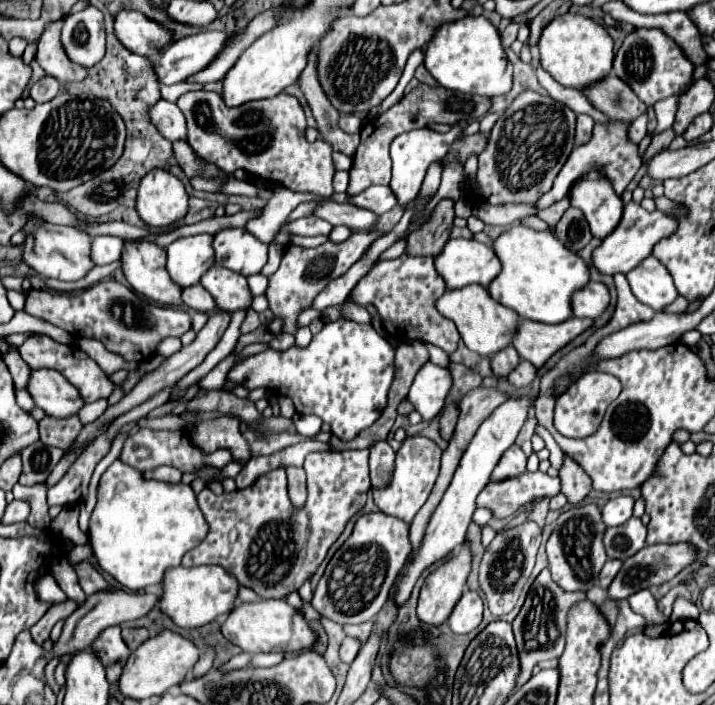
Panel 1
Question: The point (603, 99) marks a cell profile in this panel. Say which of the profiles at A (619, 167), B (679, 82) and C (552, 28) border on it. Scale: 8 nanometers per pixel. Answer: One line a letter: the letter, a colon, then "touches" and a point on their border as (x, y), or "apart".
A: touches (620, 121)
B: touches (631, 89)
C: touches (599, 82)

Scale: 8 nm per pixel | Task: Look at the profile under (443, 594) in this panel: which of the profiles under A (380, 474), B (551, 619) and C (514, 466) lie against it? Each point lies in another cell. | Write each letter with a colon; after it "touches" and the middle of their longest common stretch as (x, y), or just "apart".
A: apart
B: apart
C: apart

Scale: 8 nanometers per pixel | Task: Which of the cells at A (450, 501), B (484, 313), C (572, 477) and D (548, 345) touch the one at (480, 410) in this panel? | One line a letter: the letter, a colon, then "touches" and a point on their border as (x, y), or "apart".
A: touches (451, 480)
B: apart
C: apart
D: apart

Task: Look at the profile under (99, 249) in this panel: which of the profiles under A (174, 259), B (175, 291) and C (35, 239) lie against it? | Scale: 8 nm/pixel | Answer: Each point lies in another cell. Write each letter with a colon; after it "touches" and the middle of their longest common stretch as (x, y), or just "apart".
A: apart
B: touches (122, 249)
C: touches (90, 253)

